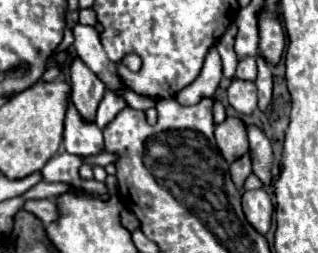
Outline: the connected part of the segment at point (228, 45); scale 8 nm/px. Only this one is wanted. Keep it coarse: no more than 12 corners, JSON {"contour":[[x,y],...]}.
{"contour":[[230,24],[216,44],[223,76],[234,78],[236,24]]}

